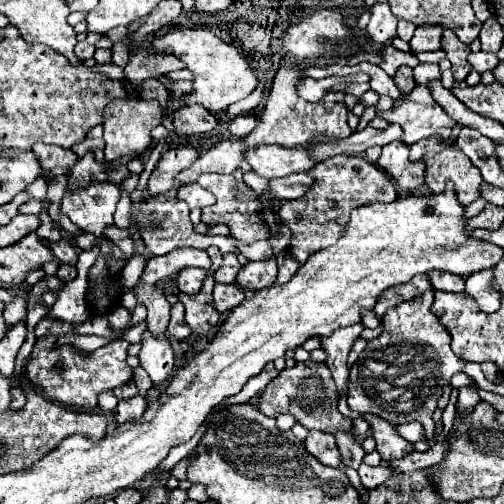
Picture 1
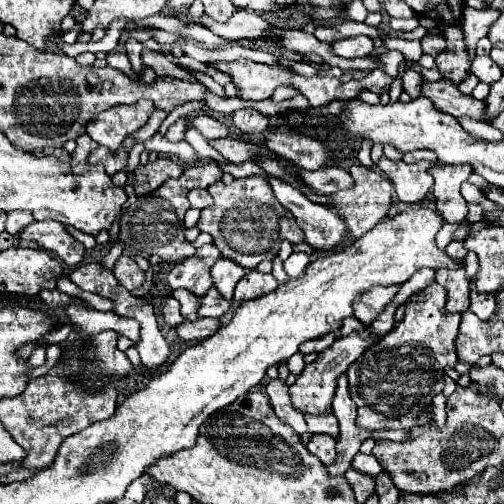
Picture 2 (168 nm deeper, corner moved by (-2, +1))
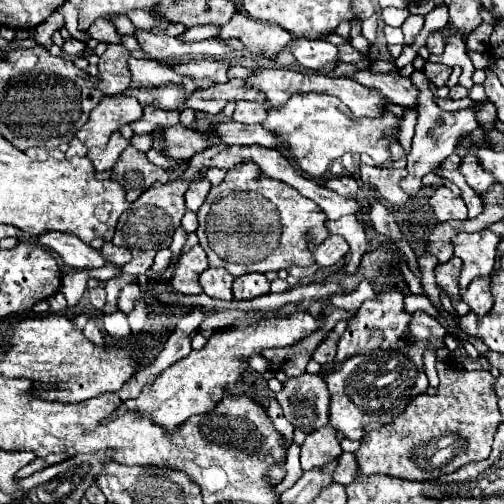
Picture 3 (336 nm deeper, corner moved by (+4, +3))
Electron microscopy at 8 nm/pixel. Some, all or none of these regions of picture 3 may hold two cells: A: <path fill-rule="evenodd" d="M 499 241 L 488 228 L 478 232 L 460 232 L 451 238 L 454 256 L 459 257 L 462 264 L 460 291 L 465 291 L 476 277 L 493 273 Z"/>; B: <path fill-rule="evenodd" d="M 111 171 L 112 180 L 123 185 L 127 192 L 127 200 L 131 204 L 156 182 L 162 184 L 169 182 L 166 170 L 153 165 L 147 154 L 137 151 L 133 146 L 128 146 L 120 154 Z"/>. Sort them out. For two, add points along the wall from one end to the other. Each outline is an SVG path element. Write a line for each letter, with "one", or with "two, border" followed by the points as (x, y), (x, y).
A: one
B: one

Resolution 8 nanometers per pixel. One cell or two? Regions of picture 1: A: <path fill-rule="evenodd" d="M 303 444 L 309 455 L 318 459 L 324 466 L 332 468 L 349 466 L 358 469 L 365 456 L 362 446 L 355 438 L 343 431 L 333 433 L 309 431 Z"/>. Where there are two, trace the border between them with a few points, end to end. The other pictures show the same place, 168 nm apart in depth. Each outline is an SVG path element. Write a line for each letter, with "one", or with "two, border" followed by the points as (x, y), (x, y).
A: two, border (333, 433), (335, 446), (339, 452), (342, 465)

